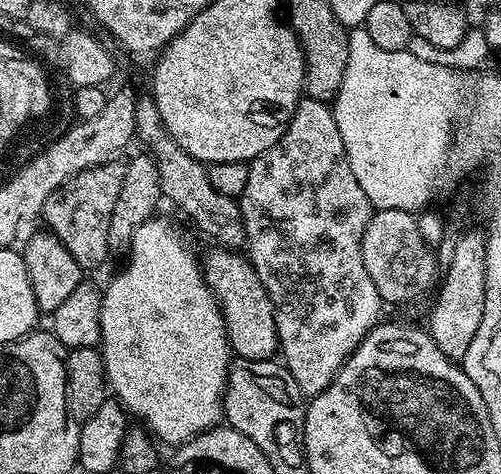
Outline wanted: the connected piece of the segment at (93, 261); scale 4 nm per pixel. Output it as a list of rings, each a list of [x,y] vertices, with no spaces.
[[[122,161],[106,162],[74,174],[45,200],[41,218],[47,221],[46,229],[63,241],[79,266],[99,266],[109,257],[109,224],[125,174],[126,165]]]

